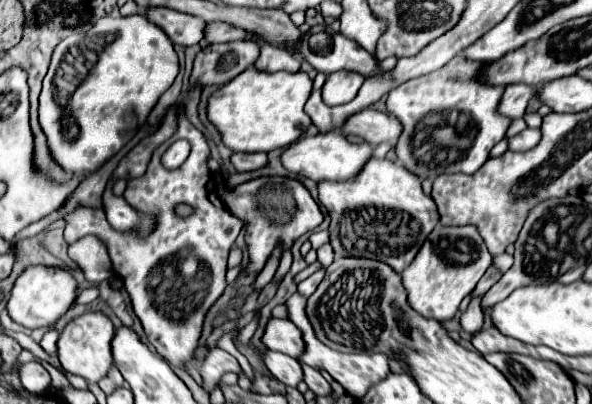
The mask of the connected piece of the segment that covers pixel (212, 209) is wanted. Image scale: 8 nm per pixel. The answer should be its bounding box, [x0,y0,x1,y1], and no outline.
[65,105,243,367]

